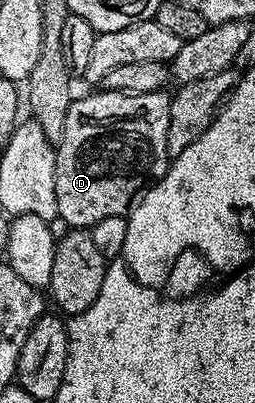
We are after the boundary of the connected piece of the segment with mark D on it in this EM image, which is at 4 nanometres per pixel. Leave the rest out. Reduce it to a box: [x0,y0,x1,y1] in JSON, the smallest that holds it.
[54,88,172,230]

